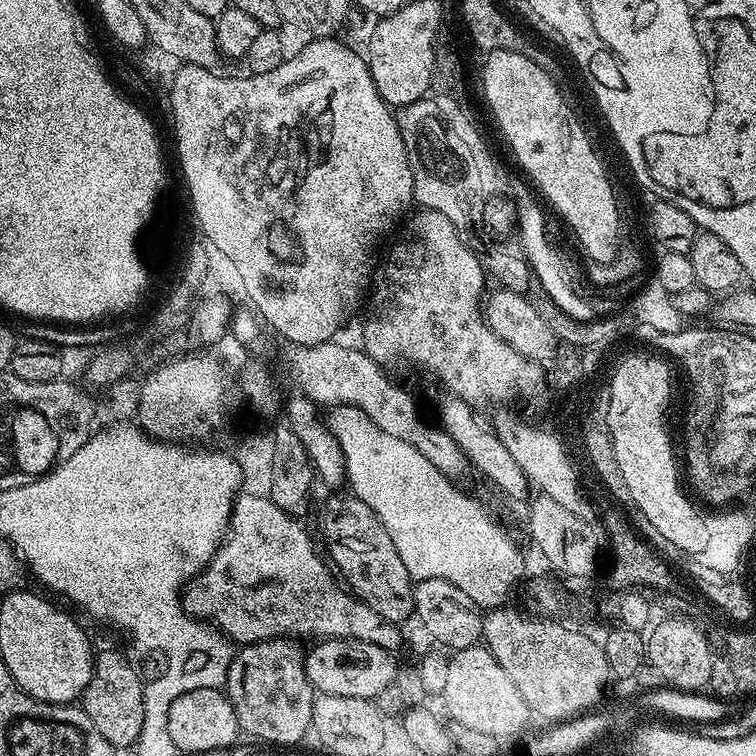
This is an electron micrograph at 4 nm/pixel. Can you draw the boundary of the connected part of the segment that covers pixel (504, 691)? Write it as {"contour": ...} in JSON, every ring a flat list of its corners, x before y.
{"contour":[[485,646,461,648,451,657,445,690,442,693,448,712,464,728,484,738,516,736,530,717,530,709,506,670]]}

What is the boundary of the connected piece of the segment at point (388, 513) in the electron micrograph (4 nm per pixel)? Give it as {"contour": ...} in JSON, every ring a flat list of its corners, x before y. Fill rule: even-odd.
{"contour":[[338,404,326,416,328,428,341,443,347,470,346,484,351,495,358,497,366,506,378,514,386,534,394,541,394,550,402,558,406,570,419,582,426,578,442,578,454,582,458,590,470,594,470,598,481,609,491,610,509,603,512,587,523,581,524,556,512,545,512,540,500,529,500,524,479,504,464,492,455,488,453,481,440,472,438,466,424,458,411,444,386,434,362,410,349,404]]}

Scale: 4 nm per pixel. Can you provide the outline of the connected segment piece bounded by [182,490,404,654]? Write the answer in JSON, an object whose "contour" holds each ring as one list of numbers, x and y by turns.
{"contour":[[241,491,232,506,232,522,228,525,228,535,220,543,220,549,212,556,212,561,192,577,182,594,184,612,193,620,211,624,240,646,255,646,259,640,273,640,279,636,316,636,312,638,361,640,382,646,387,652,399,653,399,648,404,644,399,630,401,627,370,610,370,606,363,604,347,587,342,586,329,561,321,553,321,557,316,553,315,542,300,524,303,523,297,517,286,514,286,510,278,510,267,494,260,493,259,496,256,492]]}

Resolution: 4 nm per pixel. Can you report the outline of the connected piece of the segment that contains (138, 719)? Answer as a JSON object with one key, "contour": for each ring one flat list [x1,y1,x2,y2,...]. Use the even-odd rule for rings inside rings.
{"contour":[[97,651,92,665,92,677,82,697,84,712,94,722,98,734,118,750,131,749,142,730,144,717,144,685,136,668,120,652]]}

